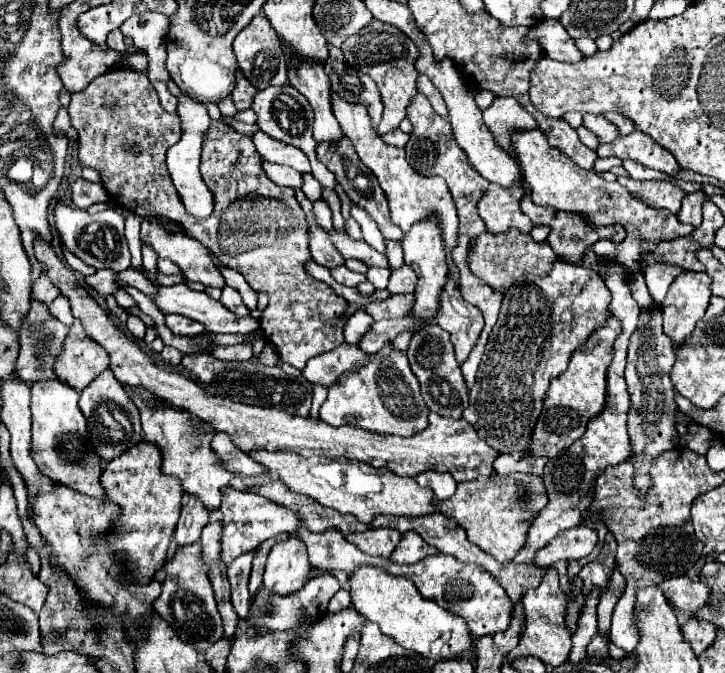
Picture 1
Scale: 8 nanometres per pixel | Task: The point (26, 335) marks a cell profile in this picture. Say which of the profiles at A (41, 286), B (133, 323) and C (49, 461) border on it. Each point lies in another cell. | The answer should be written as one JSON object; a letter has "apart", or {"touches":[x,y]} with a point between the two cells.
{"A":{"touches":[40,302]},"B":"apart","C":{"touches":[43,379]}}

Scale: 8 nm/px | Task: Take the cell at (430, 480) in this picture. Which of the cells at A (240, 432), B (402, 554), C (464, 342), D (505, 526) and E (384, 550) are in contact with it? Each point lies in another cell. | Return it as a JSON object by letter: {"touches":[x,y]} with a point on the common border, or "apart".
{"A":{"touches":[438,470]},"B":"apart","C":"apart","D":{"touches":[451,496]},"E":"apart"}

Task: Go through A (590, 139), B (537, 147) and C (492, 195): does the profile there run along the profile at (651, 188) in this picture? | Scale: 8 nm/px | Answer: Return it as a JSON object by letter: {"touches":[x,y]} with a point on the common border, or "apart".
{"A":"apart","B":{"touches":[642,201]},"C":"apart"}

